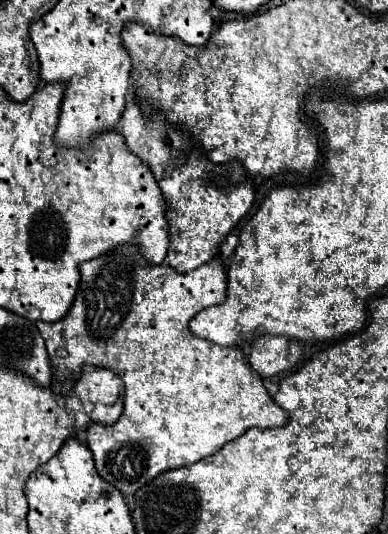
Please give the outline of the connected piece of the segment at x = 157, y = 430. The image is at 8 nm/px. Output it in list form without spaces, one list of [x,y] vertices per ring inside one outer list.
[[[124,245],[80,265],[80,285],[70,311],[56,323],[36,323],[52,361],[52,389],[68,391],[80,377],[84,365],[106,367],[118,373],[126,385],[124,411],[114,425],[88,425],[88,449],[94,455],[96,471],[124,495],[134,493],[158,473],[196,463],[216,453],[224,443],[240,437],[252,427],[272,429],[288,421],[288,413],[268,395],[262,377],[250,367],[240,349],[228,349],[196,339],[188,321],[210,305],[224,303],[226,269],[216,255],[200,269],[178,273],[170,265],[152,267],[136,247]]]

